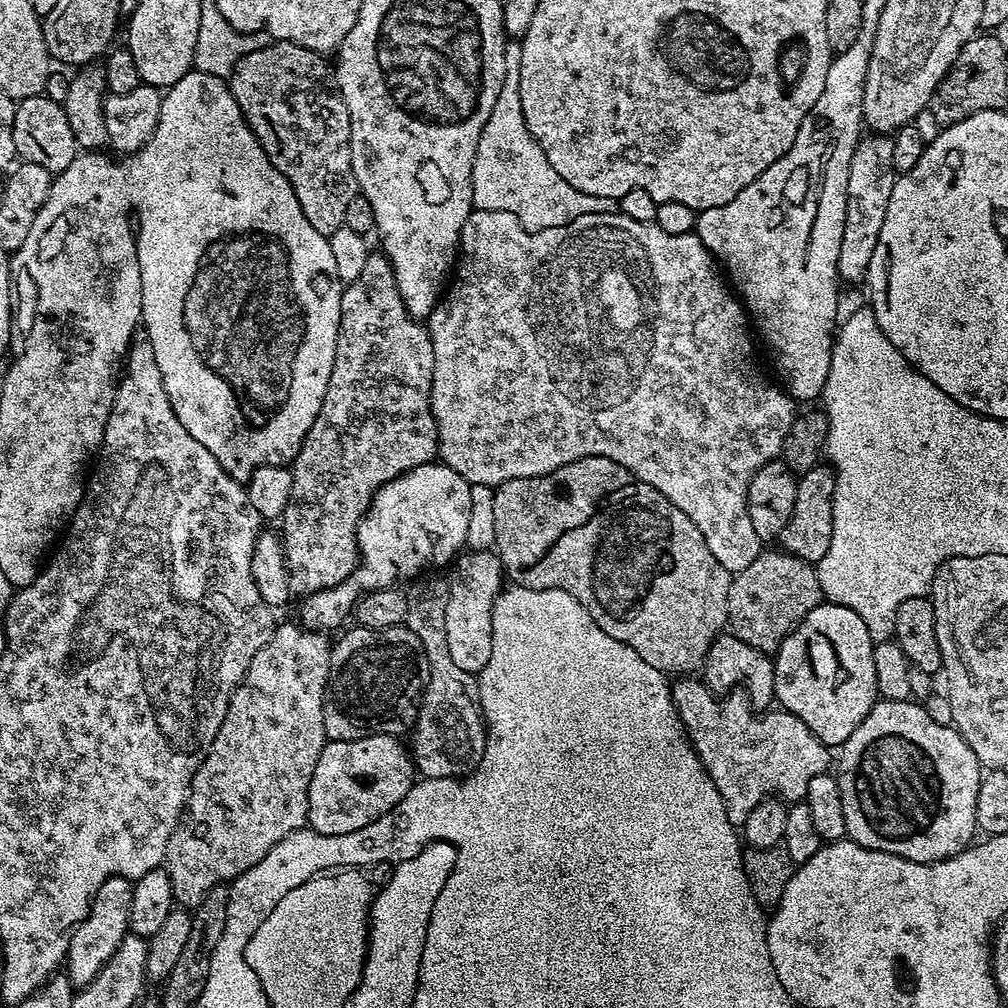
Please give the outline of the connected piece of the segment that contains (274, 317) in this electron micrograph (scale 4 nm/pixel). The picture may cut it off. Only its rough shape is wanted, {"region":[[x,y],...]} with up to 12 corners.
{"region":[[231,87],[138,159],[143,331],[234,479],[294,461],[344,293]]}

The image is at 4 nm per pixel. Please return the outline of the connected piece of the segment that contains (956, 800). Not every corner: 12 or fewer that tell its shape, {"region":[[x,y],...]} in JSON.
{"region":[[923,703],[839,745],[847,839],[929,864],[977,835],[982,766]]}

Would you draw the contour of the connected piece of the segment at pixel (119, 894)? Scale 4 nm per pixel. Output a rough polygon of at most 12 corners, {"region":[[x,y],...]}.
{"region":[[106,878],[68,937],[66,975],[90,983],[129,935],[133,881]]}

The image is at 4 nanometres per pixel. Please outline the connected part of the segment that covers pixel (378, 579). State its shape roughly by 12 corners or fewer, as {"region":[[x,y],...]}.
{"region":[[442,462],[387,481],[357,527],[359,563],[299,601],[336,628],[365,592],[451,565],[474,488]]}

